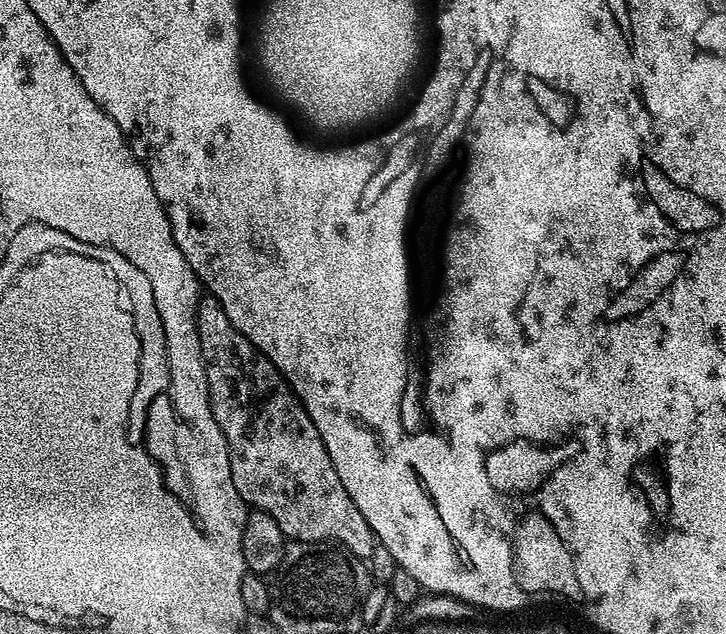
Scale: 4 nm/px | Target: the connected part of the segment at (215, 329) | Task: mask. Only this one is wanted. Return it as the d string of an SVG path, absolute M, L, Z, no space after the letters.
M204 294L204 297L200 300L200 305L198 305L197 308L195 305L194 333L200 343L202 358L204 359L204 369L206 370L206 378L208 379L210 410L214 414L214 422L218 426L218 430L222 430L222 434L228 443L230 474L232 475L232 481L238 490L240 499L244 501L245 505L251 506L253 509L270 514L270 518L274 518L274 522L278 522L278 526L289 541L323 540L325 542L339 542L352 553L353 557L371 557L374 547L373 530L366 522L366 518L362 518L362 510L358 510L358 506L354 506L350 494L346 494L346 486L342 486L342 478L338 478L338 470L334 470L334 462L330 462L330 454L326 450L326 446L322 442L322 438L310 418L310 414L306 414L306 410L300 405L300 399L298 399L295 392L292 391L292 385L289 384L288 381L284 379L284 375L282 375L267 358L257 352L251 342L234 327L228 315L224 313L224 307L222 307L219 300L211 294Z

